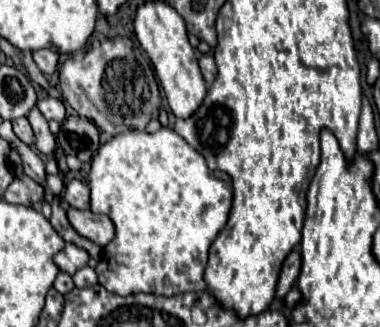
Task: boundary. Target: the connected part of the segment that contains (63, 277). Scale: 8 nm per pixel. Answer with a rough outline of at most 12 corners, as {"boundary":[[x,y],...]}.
{"boundary":[[59,272],[53,288],[67,294],[75,288],[73,278],[67,272]]}

